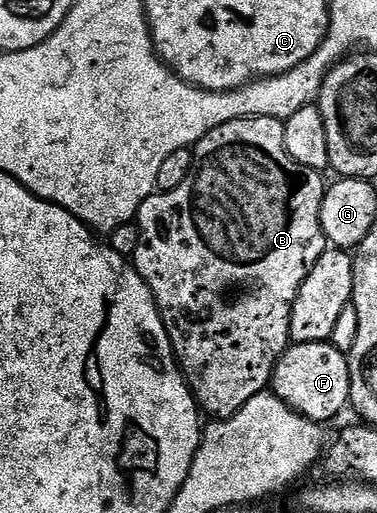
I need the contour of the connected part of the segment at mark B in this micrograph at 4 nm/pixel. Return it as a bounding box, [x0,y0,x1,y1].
[132,115,328,421]

